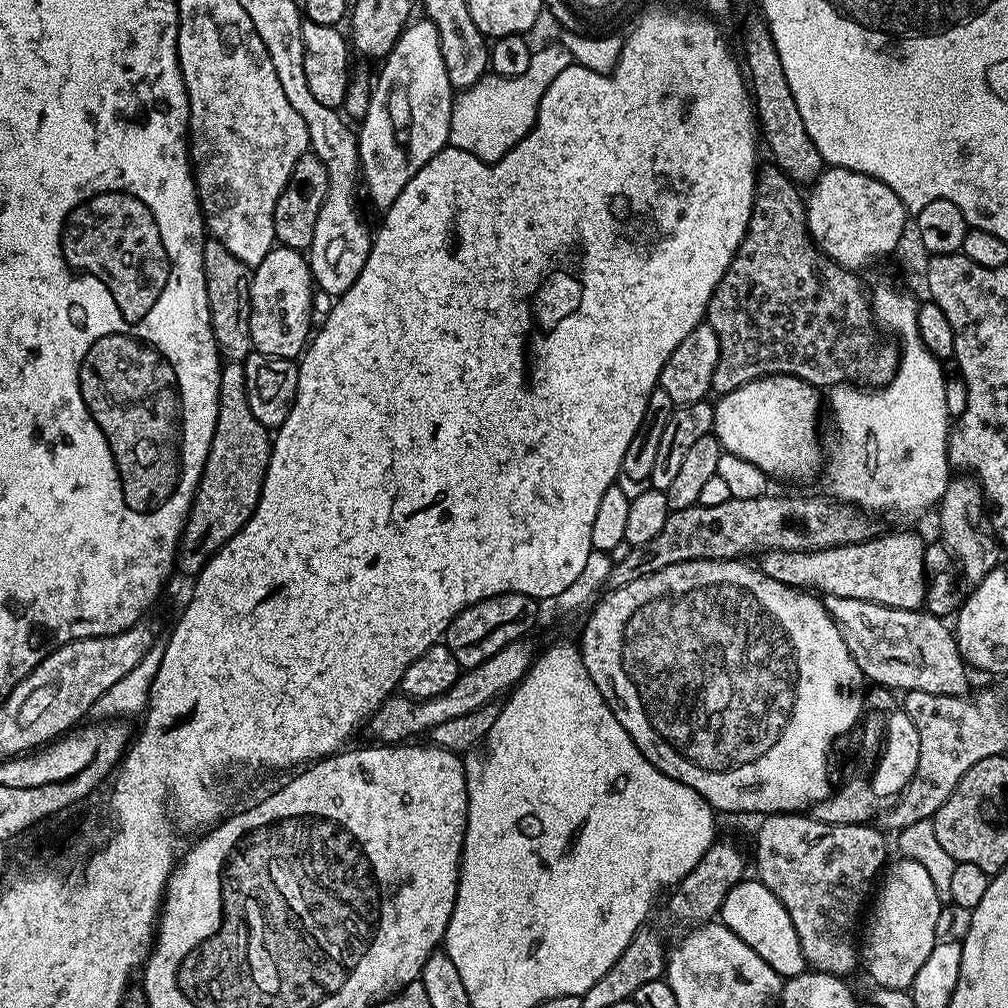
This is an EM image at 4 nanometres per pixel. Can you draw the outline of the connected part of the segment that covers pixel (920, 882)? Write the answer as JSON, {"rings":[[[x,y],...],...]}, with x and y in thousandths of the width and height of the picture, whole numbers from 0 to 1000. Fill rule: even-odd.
{"rings":[[[893,851],[890,854],[880,858],[864,898],[865,910],[855,921],[855,960],[861,963],[866,977],[901,982],[907,974],[907,966],[911,966],[915,954],[923,950],[923,942],[931,936],[929,920],[933,917],[935,894],[917,860],[906,853]]]}

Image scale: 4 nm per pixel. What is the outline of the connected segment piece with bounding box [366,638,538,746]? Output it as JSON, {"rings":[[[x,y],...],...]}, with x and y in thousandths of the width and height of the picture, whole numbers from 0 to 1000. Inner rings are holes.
{"rings":[[[521,633],[506,637],[501,643],[494,645],[494,649],[482,653],[482,657],[478,657],[472,663],[459,664],[456,672],[441,687],[434,690],[428,690],[422,694],[410,694],[408,690],[400,688],[386,690],[380,700],[364,715],[363,722],[369,725],[369,730],[373,733],[370,735],[381,740],[408,735],[410,732],[417,731],[415,729],[419,726],[428,727],[431,720],[443,716],[445,712],[466,708],[466,704],[474,704],[478,700],[489,697],[493,692],[507,688],[528,664],[528,656],[534,650],[534,643],[531,643],[526,636],[527,634]]]}

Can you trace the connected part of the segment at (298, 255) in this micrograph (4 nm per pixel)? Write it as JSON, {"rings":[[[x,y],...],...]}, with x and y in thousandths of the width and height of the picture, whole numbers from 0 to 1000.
{"rings":[[[271,244],[264,252],[264,256],[260,256],[258,262],[253,263],[250,272],[250,283],[248,284],[248,335],[250,336],[251,346],[260,351],[268,351],[276,355],[284,355],[285,357],[294,357],[301,350],[304,342],[308,337],[308,330],[311,328],[310,321],[310,290],[312,291],[312,279],[310,269],[306,266],[306,255],[301,249],[293,246],[284,246],[281,244]]]}

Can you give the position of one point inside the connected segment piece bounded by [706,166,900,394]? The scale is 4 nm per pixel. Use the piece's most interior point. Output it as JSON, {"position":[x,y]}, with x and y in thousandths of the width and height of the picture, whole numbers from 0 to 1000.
{"position":[777,306]}

